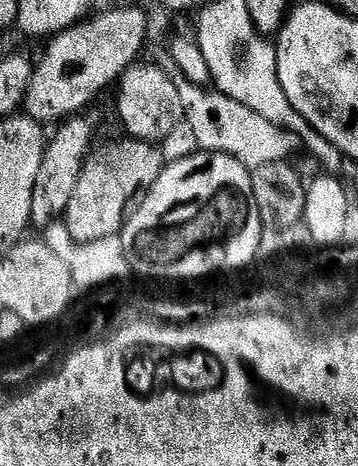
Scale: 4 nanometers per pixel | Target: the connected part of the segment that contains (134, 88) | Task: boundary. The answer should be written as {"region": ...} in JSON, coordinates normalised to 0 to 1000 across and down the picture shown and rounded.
{"region":[[[380,135],[355,148],[327,176],[332,191],[332,260],[346,268],[352,292],[383,303],[455,307],[455,300],[503,273],[514,258],[506,215],[492,187],[475,174],[461,152],[433,135],[399,139]]]}

